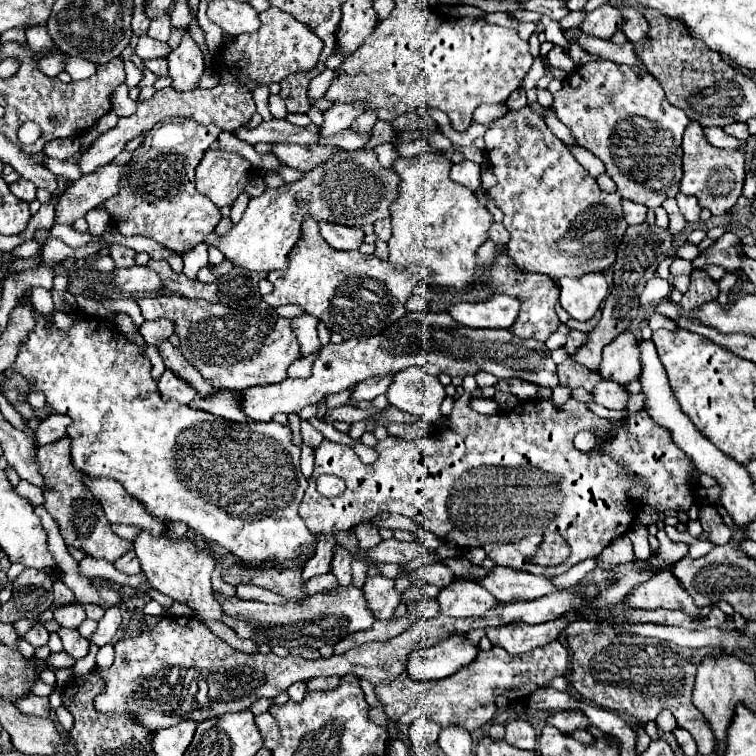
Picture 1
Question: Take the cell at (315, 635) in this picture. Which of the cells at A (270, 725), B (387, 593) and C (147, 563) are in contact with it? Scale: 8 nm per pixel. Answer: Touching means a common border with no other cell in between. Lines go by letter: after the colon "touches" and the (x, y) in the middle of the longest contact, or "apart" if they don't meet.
A: apart
B: touches (368, 604)
C: touches (220, 605)

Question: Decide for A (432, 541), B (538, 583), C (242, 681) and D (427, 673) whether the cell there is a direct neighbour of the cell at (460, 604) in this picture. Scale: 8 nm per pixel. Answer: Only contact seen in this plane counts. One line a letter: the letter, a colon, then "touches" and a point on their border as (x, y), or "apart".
A: apart
B: touches (488, 591)
C: touches (488, 611)
D: apart

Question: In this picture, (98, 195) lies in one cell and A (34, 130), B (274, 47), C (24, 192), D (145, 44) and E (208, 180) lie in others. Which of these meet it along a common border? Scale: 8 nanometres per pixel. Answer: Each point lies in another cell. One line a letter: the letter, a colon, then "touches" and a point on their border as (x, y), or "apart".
A: apart
B: touches (98, 167)
C: apart
D: apart
E: apart

